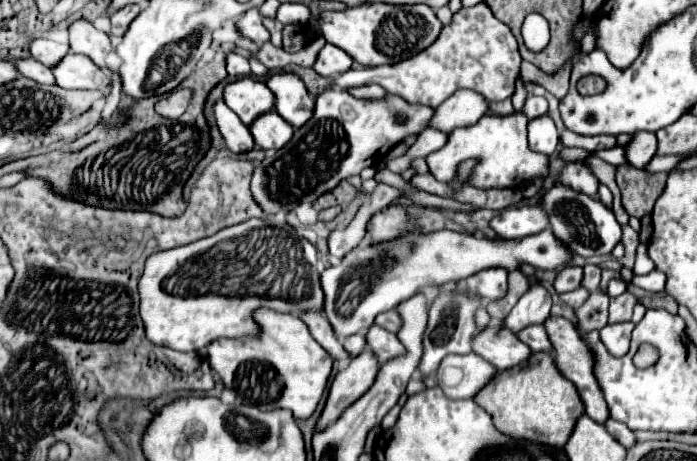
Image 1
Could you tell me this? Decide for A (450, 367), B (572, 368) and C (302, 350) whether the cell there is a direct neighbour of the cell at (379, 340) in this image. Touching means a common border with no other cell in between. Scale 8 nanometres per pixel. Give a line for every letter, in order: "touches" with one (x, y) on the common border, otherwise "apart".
A: apart
B: apart
C: apart

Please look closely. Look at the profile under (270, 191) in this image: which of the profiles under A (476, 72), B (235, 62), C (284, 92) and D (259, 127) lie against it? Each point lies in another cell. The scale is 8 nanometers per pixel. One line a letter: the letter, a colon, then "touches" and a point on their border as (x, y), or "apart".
A: touches (409, 101)
B: apart
C: touches (309, 117)
D: touches (284, 144)

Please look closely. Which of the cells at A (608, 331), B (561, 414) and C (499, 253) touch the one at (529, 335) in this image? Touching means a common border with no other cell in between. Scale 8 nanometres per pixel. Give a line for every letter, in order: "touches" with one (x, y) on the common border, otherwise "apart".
A: apart
B: touches (542, 350)
C: apart

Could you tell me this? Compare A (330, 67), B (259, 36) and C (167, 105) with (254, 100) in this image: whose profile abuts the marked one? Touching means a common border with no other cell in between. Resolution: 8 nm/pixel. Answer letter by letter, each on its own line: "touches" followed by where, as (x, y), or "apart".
A: apart
B: apart
C: apart

